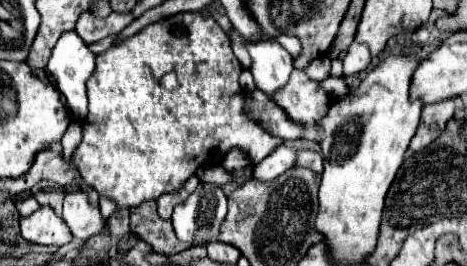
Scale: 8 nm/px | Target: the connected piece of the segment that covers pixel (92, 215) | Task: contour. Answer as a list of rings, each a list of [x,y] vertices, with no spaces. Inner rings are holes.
[[[84,190],[68,192],[64,198],[64,222],[78,240],[90,240],[106,232],[106,218],[98,206],[90,204],[90,198]]]

